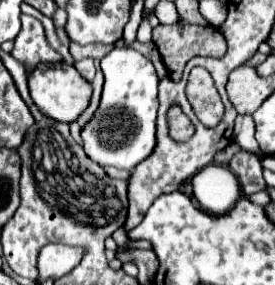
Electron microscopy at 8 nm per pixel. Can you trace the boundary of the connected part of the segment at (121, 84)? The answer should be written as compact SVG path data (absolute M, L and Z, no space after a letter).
M114 47L102 59L104 91L98 111L82 129L84 151L98 165L132 171L144 161L156 145L156 111L158 111L158 75L154 65L132 47Z

